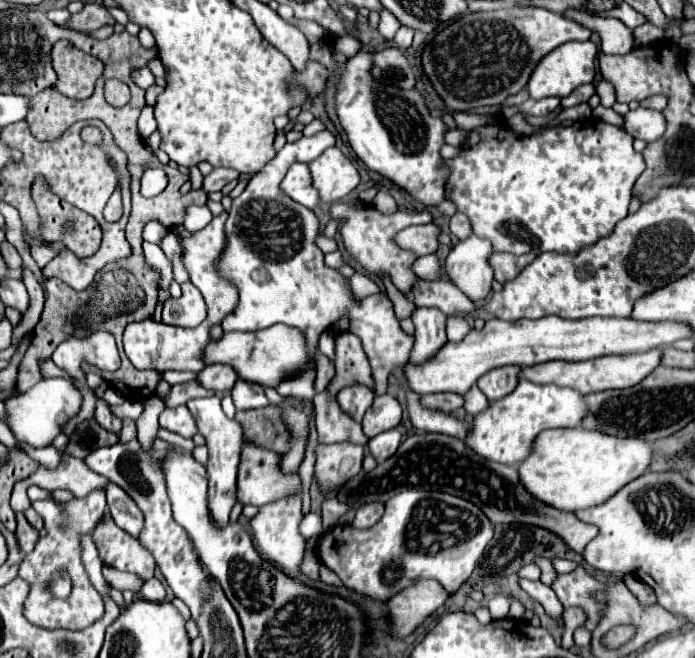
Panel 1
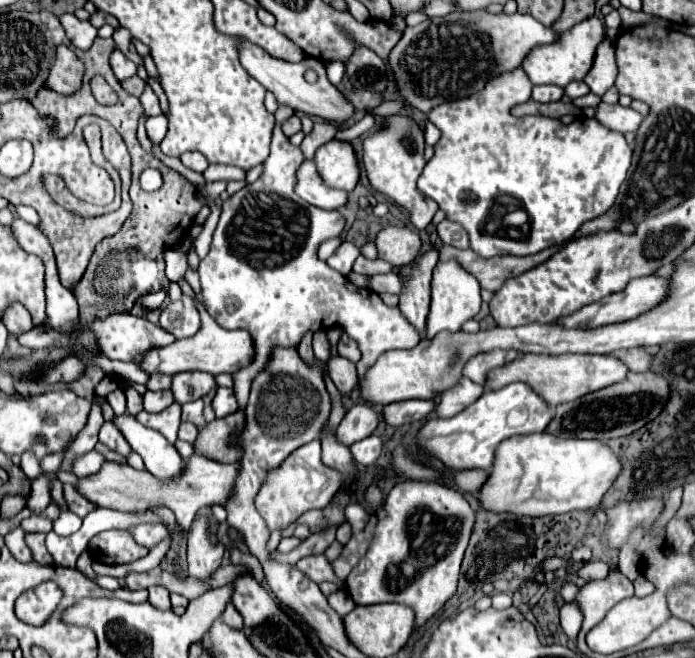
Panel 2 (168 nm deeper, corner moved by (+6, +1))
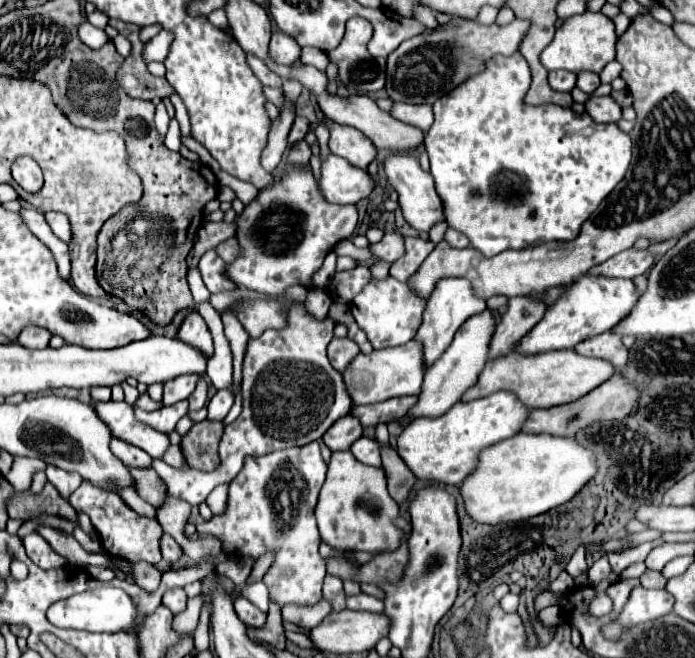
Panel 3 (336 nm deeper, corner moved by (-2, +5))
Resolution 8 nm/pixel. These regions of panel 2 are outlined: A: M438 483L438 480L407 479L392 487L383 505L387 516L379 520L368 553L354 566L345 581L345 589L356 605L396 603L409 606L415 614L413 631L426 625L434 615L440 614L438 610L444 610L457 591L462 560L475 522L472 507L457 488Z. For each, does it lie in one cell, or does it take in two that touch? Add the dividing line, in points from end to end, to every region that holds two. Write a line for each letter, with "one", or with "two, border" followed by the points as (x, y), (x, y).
A: one

